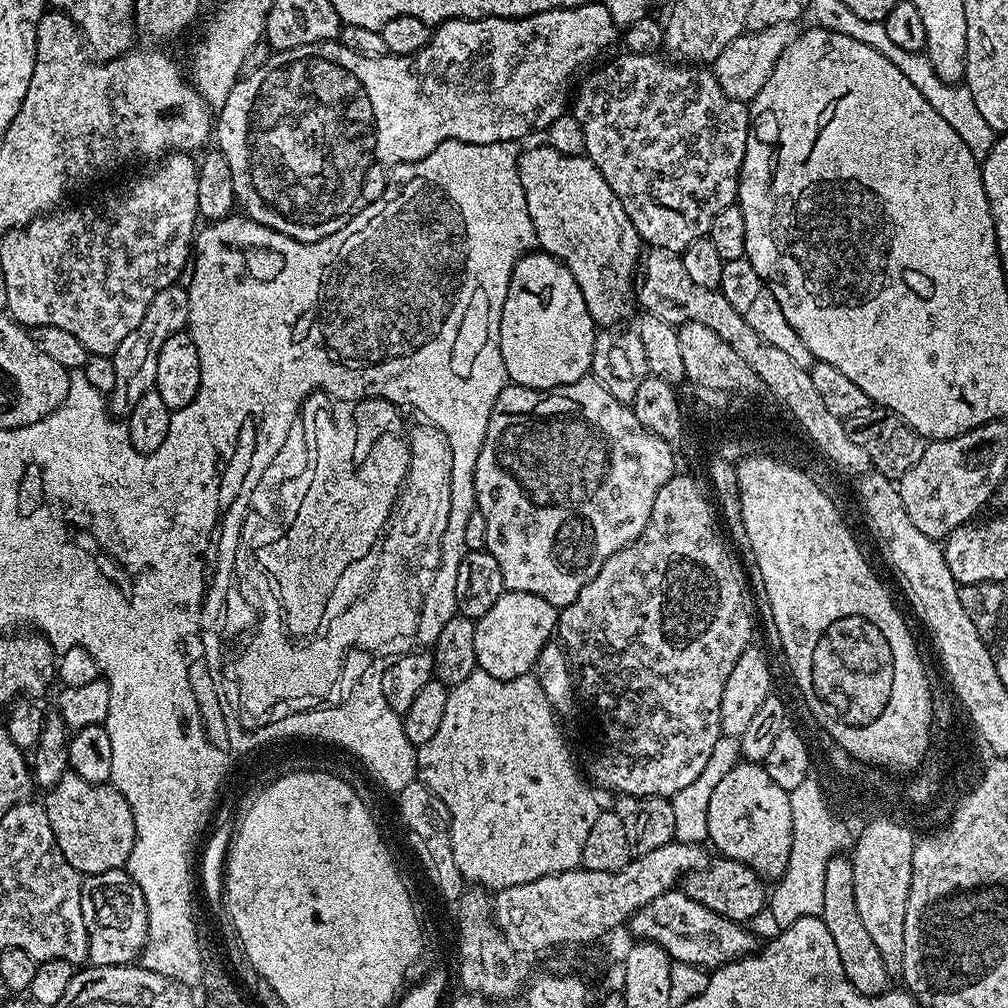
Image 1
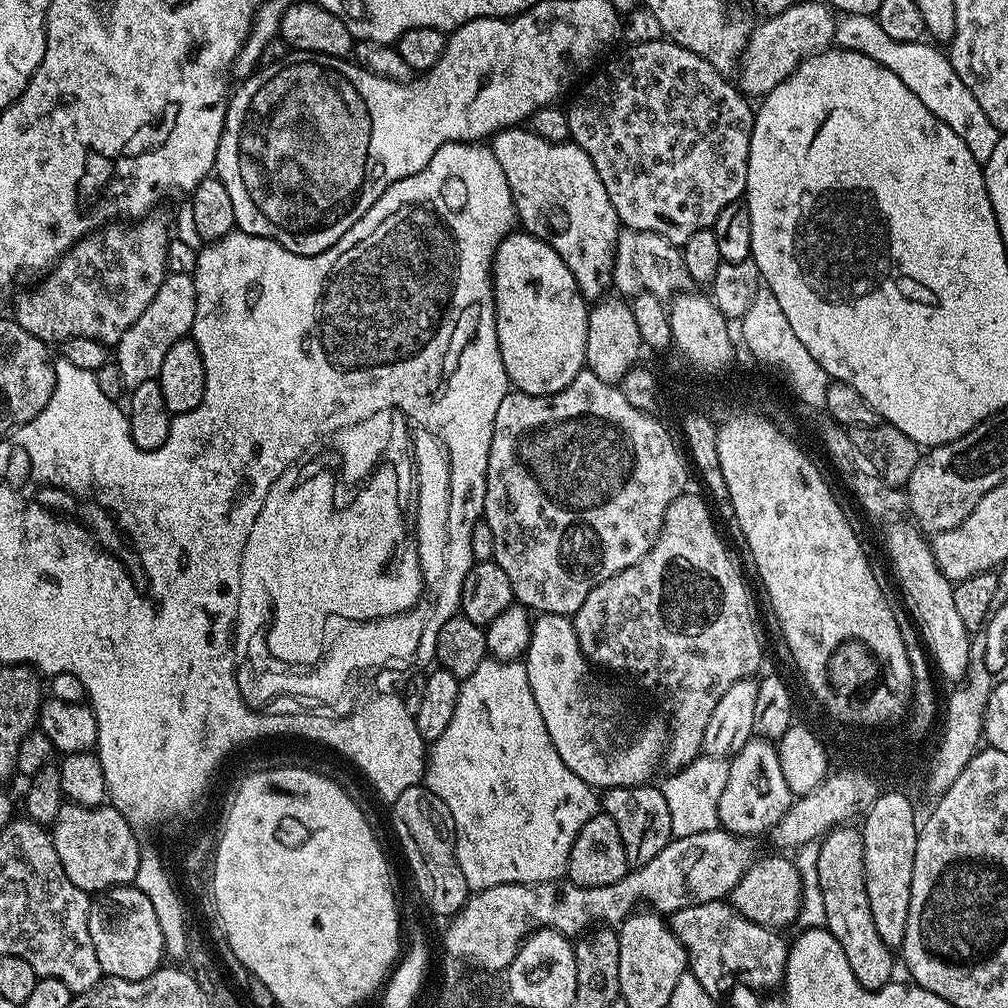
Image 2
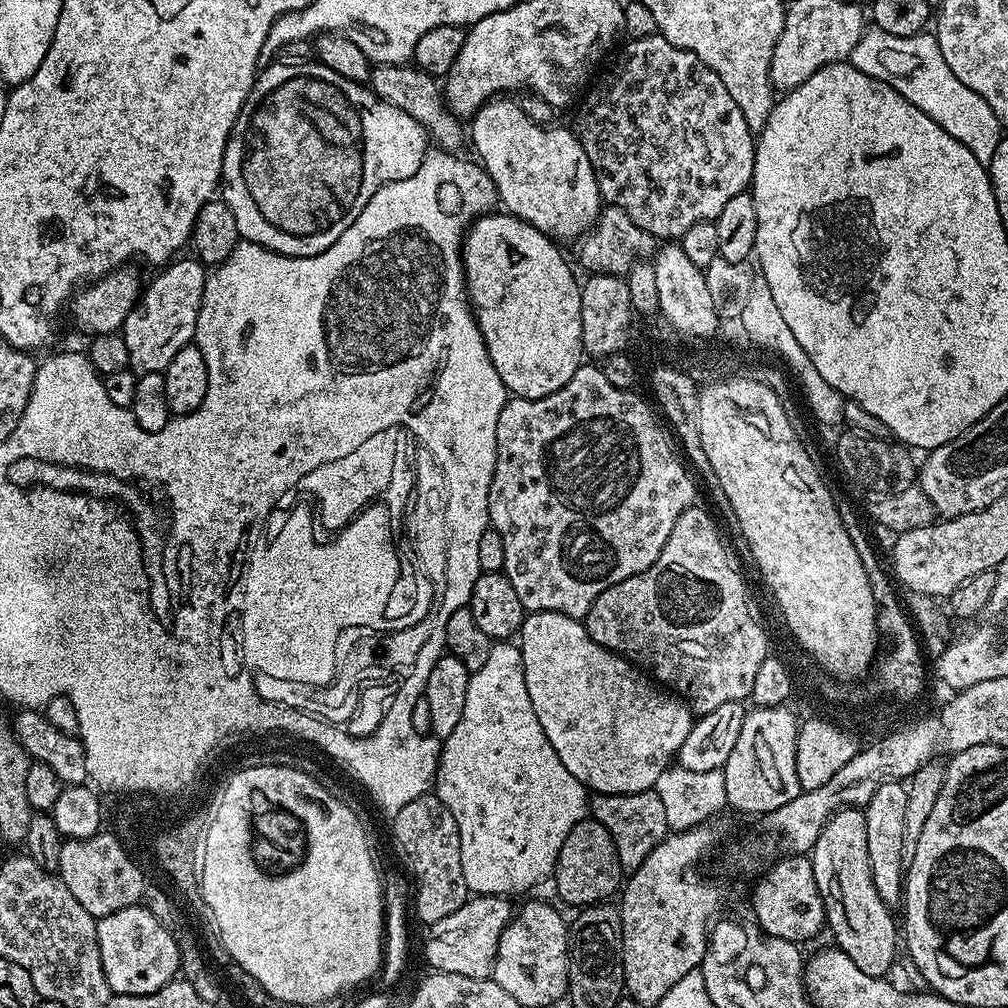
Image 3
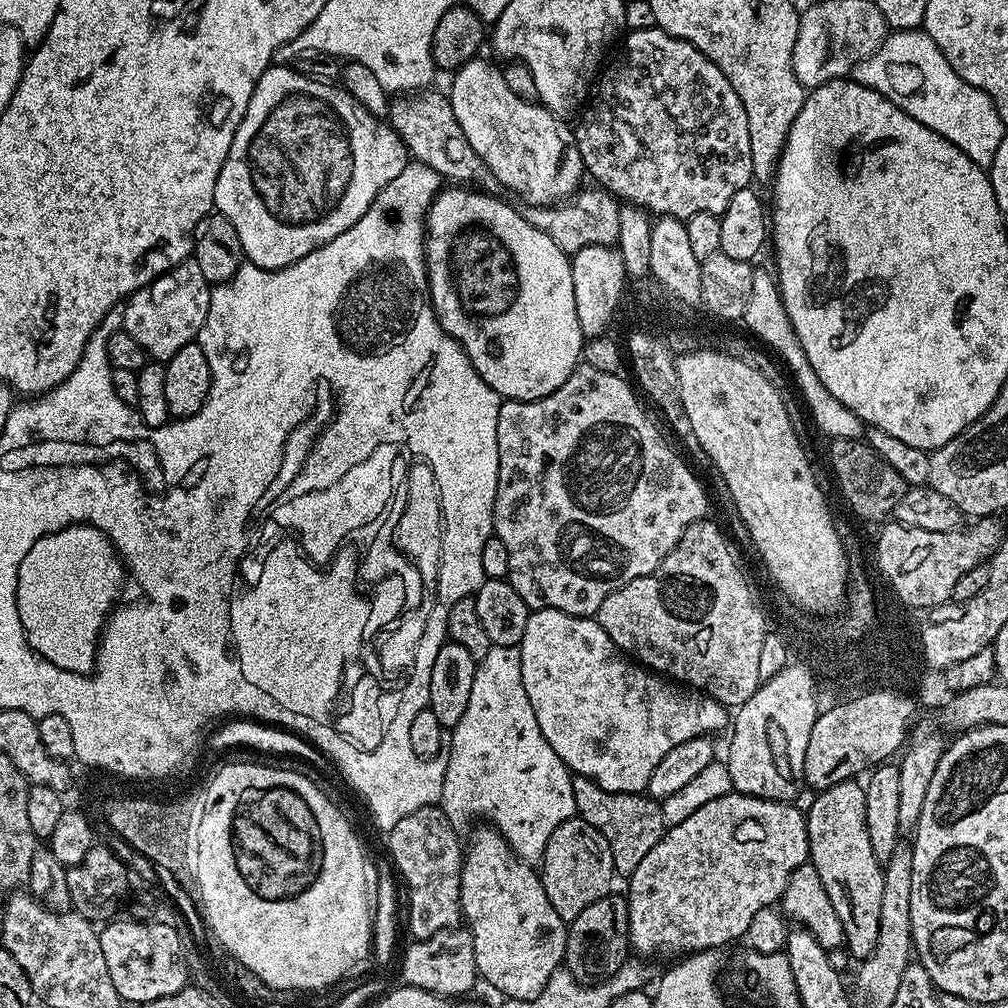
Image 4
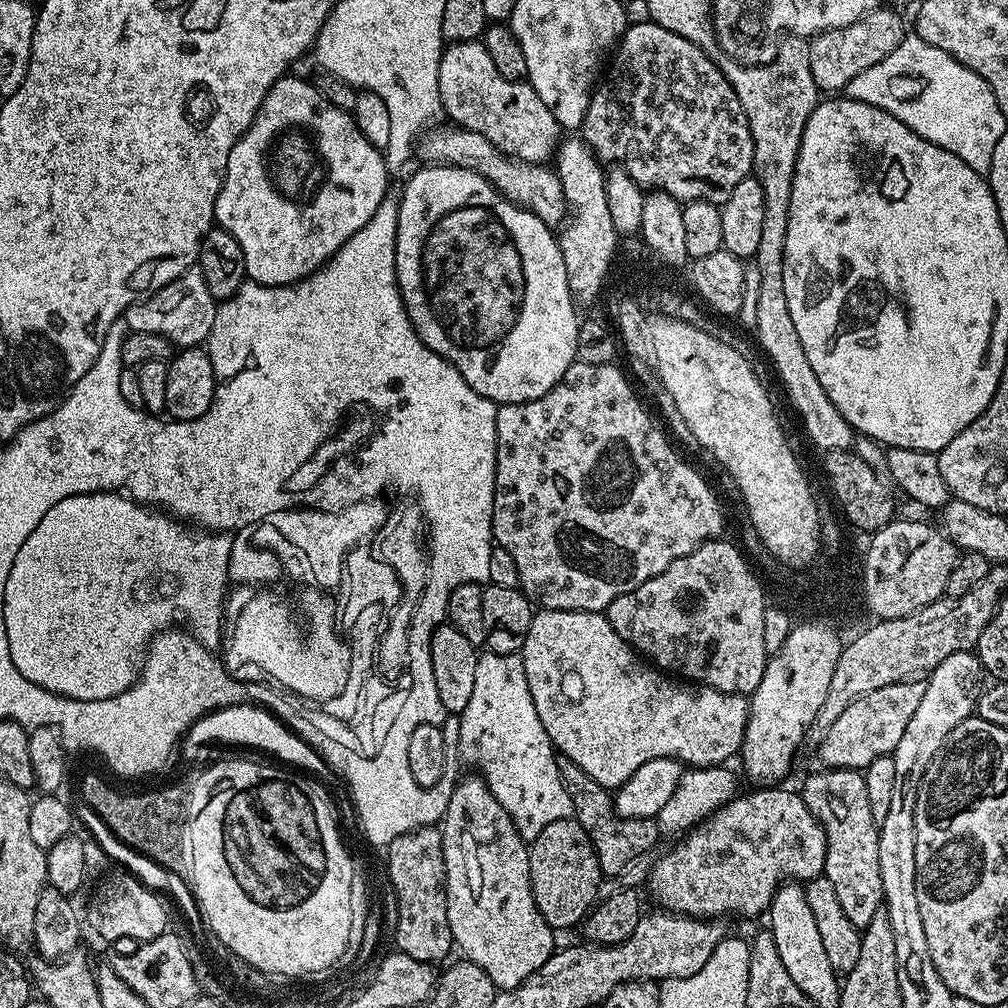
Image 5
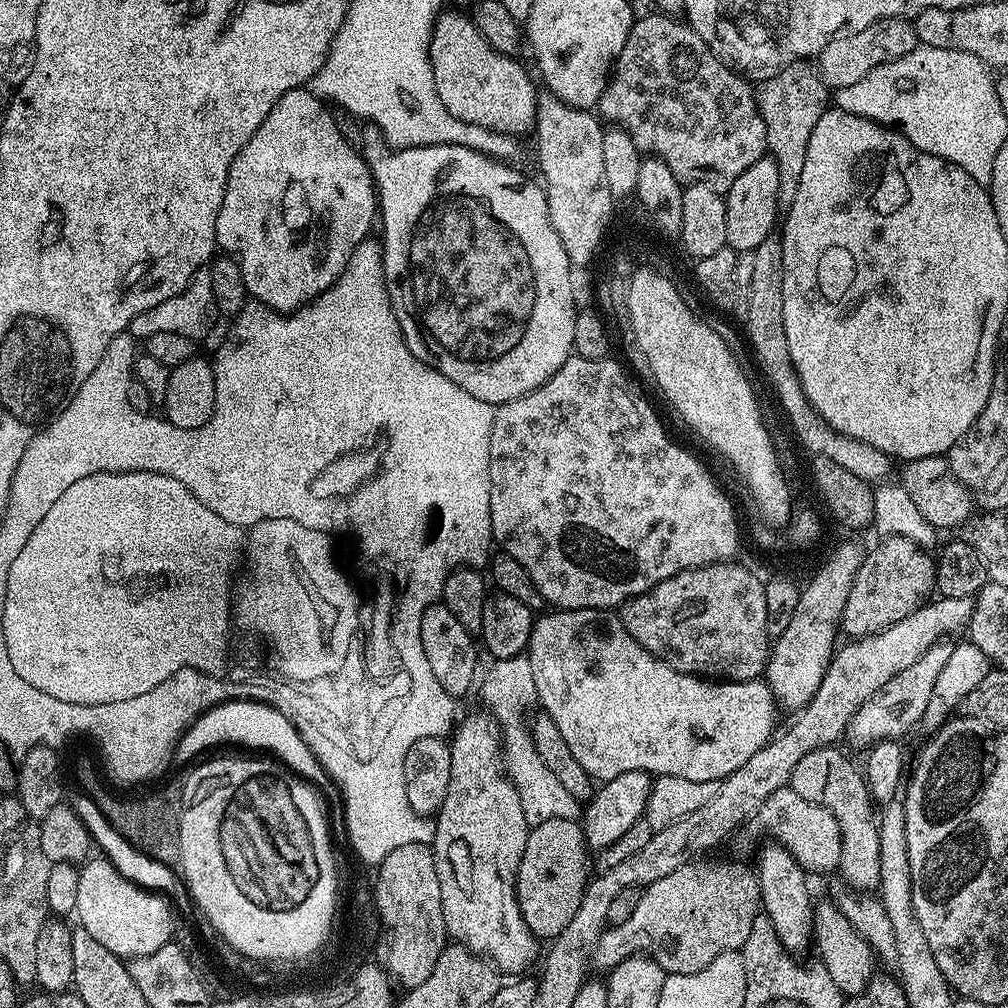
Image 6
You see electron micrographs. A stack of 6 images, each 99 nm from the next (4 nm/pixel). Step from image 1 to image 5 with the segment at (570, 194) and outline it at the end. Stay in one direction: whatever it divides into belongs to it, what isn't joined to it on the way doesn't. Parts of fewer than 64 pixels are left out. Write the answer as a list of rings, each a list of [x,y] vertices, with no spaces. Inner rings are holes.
[[[471,40],[461,44],[448,44],[440,53],[438,90],[443,111],[453,125],[490,138],[498,150],[529,164],[544,164],[556,155],[562,139],[560,123],[538,98],[535,87],[524,80],[507,80],[498,74],[494,58],[483,43]]]

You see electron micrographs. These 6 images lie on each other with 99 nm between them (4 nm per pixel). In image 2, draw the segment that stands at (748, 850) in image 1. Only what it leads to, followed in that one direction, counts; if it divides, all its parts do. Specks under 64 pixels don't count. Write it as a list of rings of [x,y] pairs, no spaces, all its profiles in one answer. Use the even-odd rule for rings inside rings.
[[[753,738],[746,742],[746,746],[742,746],[742,750],[731,757],[728,765],[728,777],[726,778],[726,790],[722,790],[722,802],[718,802],[718,818],[720,819],[720,828],[728,832],[732,832],[736,836],[759,838],[758,836],[771,833],[775,825],[786,814],[787,810],[793,804],[794,797],[790,786],[786,786],[786,778],[782,775],[782,766],[778,766],[778,754],[776,753],[776,745],[773,741],[763,738]]]

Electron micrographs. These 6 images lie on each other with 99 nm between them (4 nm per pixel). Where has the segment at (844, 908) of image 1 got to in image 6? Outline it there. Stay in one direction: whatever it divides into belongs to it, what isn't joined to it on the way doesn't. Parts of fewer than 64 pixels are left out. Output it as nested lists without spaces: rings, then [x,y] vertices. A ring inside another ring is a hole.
[[[829,746],[827,748],[819,748],[818,750],[812,750],[810,754],[806,754],[806,758],[802,758],[802,762],[798,762],[798,766],[794,766],[794,774],[790,781],[790,786],[798,794],[802,794],[802,798],[806,798],[810,802],[814,802],[818,806],[822,806],[826,810],[830,810],[830,814],[834,814],[834,822],[838,822],[838,830],[840,831],[840,837],[842,838],[842,854],[840,855],[840,862],[838,865],[838,872],[841,872],[846,879],[849,880],[851,887],[856,890],[876,890],[880,887],[880,832],[878,829],[878,818],[874,813],[874,808],[872,812],[872,807],[874,807],[874,802],[868,793],[868,783],[864,780],[864,773],[859,767],[856,768],[839,752],[839,747]]]

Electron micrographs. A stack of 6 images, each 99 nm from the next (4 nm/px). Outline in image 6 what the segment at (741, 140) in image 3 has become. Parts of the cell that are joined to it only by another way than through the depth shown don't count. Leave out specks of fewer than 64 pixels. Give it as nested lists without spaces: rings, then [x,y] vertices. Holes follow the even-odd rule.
[[[655,14],[650,18],[633,23],[630,34],[626,38],[626,46],[622,46],[622,54],[616,60],[614,71],[607,81],[604,93],[600,96],[598,112],[605,121],[607,121],[606,119],[612,120],[608,122],[628,132],[637,151],[647,154],[663,164],[668,169],[668,173],[679,180],[681,185],[710,184],[715,192],[726,194],[730,190],[730,186],[734,186],[734,181],[738,179],[738,174],[742,174],[742,170],[754,166],[754,162],[765,159],[768,147],[766,126],[756,108],[754,88],[751,88],[744,80],[747,79],[743,75],[737,74],[727,64],[719,60],[706,46],[706,42],[702,42],[702,38],[698,38],[698,34],[687,23],[679,24],[676,18],[668,14]]]

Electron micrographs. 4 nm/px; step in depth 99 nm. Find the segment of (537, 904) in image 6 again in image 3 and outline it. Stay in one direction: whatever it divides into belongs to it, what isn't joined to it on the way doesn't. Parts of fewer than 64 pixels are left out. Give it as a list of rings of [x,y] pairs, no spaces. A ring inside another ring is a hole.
[[[586,818],[578,822],[566,834],[554,873],[556,892],[568,904],[591,906],[615,897],[622,888],[622,873],[618,862],[618,850],[614,850],[614,838],[596,820]]]

